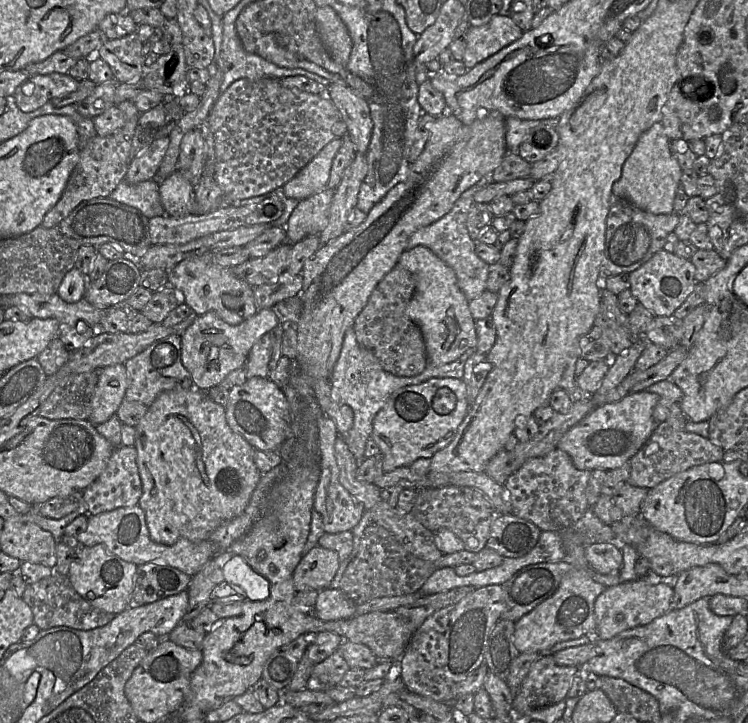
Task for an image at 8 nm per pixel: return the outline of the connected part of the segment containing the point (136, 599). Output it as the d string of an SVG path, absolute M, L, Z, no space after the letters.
M169 565L137 566L128 608L137 608L187 590L191 577Z

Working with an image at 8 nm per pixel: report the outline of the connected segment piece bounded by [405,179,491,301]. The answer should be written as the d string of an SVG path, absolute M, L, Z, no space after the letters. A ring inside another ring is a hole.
M482 179L464 191L445 216L430 225L419 228L410 237L405 249L410 250L419 245L429 248L454 270L457 284L468 301L479 297L487 290L487 278L491 268L476 254L475 248L477 242L471 239L466 227L468 214L474 203L474 194L481 186L488 182L489 179Z

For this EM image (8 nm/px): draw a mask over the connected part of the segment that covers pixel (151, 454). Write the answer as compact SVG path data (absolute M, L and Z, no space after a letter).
M180 386L159 394L136 426L137 465L142 482L138 506L145 513L152 541L171 546L180 538L206 541L221 525L239 516L249 504L262 473L255 461L255 448L234 433L226 421L226 408L199 389Z

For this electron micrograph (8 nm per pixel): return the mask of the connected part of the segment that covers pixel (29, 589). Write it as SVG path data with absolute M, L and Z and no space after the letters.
M54 572L51 576L26 586L22 599L30 607L33 624L40 630L66 626L78 630L91 630L108 624L117 614L107 613L93 607L71 585L68 576Z

